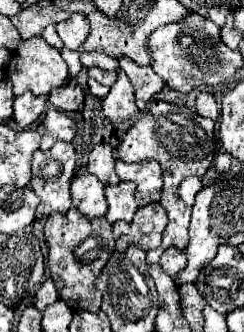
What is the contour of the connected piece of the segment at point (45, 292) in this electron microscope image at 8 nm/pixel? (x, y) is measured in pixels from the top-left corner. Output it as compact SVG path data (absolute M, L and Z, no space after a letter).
M44 280L42 286L40 286L40 290L36 292L36 302L34 302L34 306L36 306L40 312L44 312L44 308L46 308L48 304L56 302L56 300L58 300L58 294L56 294L56 288L54 288L52 280Z

